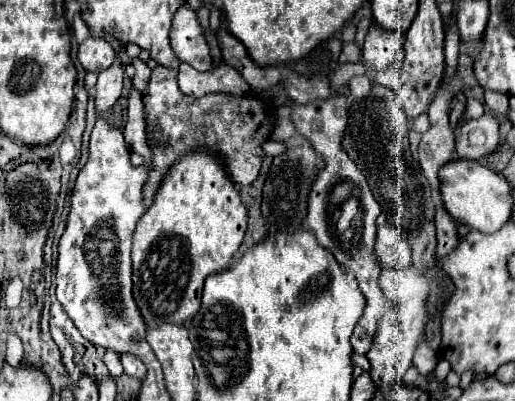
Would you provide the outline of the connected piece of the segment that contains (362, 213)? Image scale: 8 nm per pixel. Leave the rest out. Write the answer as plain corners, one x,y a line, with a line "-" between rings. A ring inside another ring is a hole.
343,63
339,65
339,69
335,71
335,75
329,79
331,83
331,95
327,99
317,99
313,103
307,105
299,105
291,99
285,101
285,105
291,109
291,121
295,125
295,131
305,137
307,141
311,141
315,153
319,155
319,159
323,161
323,167
317,169
315,179
311,183
311,191
307,195
307,227
315,233
317,241
327,247
335,259
355,275
361,293
367,299
365,311
359,319
359,323
355,325
355,331
351,335
351,345
355,353
365,355
373,343
373,335
377,329
377,321
379,317
385,313
385,297
379,289
379,271
381,265
375,257
375,237
377,237
377,225
375,219
381,213
379,203
375,201
363,173
357,169
357,165
353,163
353,159
343,151
341,141
343,141
343,133
345,133
345,125
347,125
347,97
343,97
339,91
349,83
351,77
355,75
363,75
367,73
367,67
363,63
-
347,201
357,201
357,211
351,219
351,225
347,231
339,231
337,223
343,215
343,205

